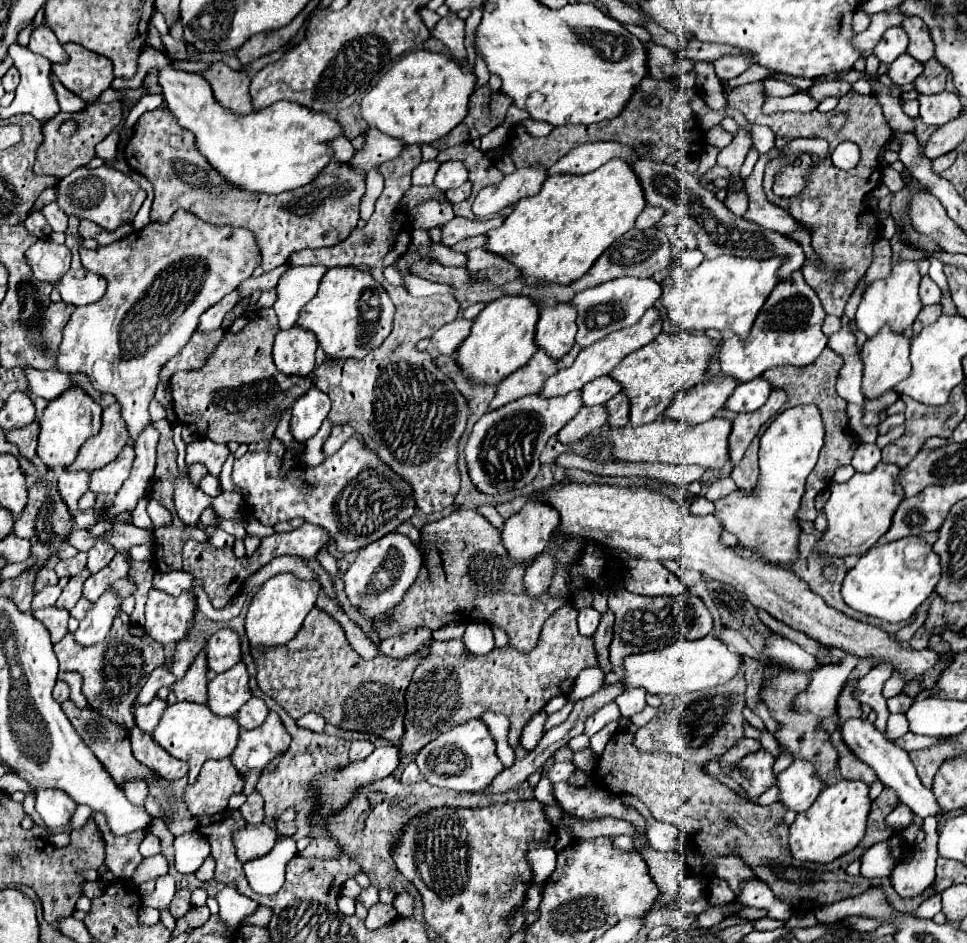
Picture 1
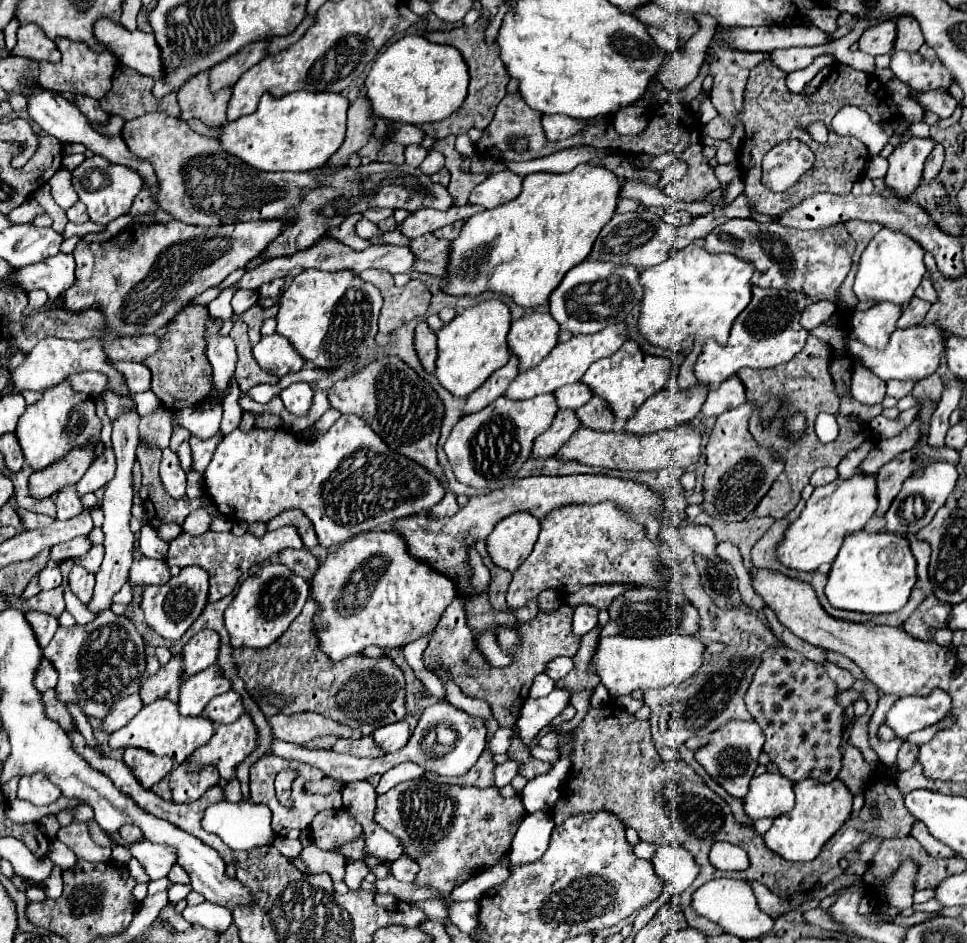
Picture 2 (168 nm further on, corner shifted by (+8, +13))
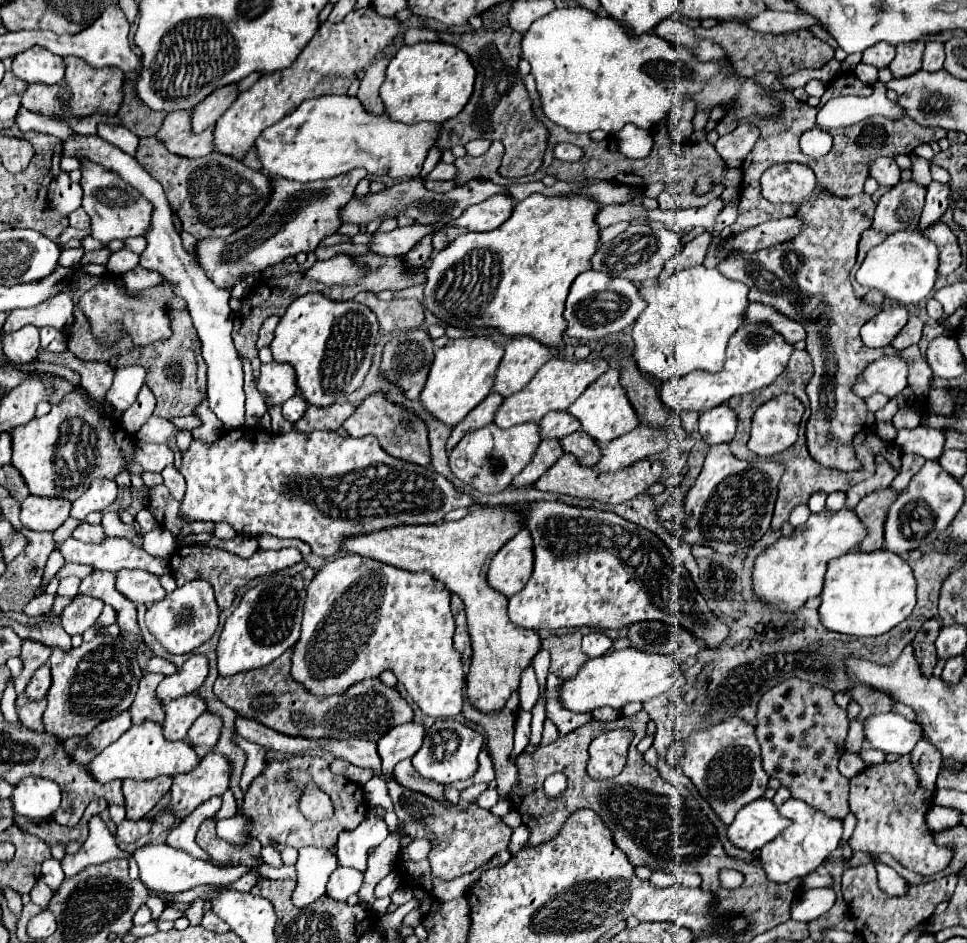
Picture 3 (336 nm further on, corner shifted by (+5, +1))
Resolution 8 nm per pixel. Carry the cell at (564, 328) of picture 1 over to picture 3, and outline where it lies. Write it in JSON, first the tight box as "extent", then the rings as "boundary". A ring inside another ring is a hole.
{"extent":[491,338,551,398],"boundary":[[[513,338],[505,346],[505,356],[495,372],[495,382],[491,392],[501,394],[503,398],[519,392],[535,372],[551,358],[551,350],[531,338]]]}

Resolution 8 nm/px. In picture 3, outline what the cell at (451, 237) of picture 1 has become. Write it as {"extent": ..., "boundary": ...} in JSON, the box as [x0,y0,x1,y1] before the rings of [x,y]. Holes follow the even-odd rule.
{"extent":[369,224,433,256],"boundary":[[[413,224],[405,228],[395,228],[393,232],[373,232],[369,250],[379,254],[379,256],[403,256],[409,252],[415,242],[419,242],[425,234],[429,234],[433,228],[425,224]]]}

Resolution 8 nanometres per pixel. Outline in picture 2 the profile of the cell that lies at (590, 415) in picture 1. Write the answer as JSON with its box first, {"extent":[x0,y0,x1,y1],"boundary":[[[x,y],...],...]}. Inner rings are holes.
{"extent":[532,410,580,458],"boundary":[[[560,410],[552,422],[552,426],[540,434],[534,442],[532,456],[534,458],[546,458],[554,456],[562,444],[568,442],[568,438],[580,428],[580,418],[576,418],[574,410]]]}

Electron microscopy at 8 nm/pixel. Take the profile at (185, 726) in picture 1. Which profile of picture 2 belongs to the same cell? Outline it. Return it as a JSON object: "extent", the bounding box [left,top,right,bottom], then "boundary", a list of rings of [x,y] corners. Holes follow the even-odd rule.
{"extent":[108,698,214,762],"boundary":[[[162,698],[162,700],[156,700],[148,706],[144,706],[128,726],[112,732],[108,744],[112,748],[128,748],[128,746],[136,746],[136,748],[144,748],[144,750],[150,750],[158,756],[170,756],[174,758],[176,762],[184,762],[192,750],[208,744],[208,738],[212,738],[214,734],[214,726],[212,722],[208,722],[208,718],[204,716],[180,716],[178,710],[176,710],[176,702],[172,704],[170,700]]]}

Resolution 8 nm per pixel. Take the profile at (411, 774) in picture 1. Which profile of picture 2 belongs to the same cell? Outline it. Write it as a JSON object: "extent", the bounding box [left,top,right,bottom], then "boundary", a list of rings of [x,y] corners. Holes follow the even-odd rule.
{"extent":[376,762,424,794],"boundary":[[[402,762],[402,764],[396,764],[394,768],[390,768],[386,774],[382,774],[380,778],[380,784],[376,786],[376,794],[382,794],[386,790],[390,790],[392,786],[400,784],[400,782],[408,782],[408,780],[414,780],[418,776],[424,774],[424,768],[420,768],[418,764],[412,764],[412,762]]]}

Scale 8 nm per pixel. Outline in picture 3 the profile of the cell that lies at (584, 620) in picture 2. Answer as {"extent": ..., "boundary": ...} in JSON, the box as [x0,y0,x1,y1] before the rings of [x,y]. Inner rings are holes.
{"extent":[583,632,611,658],"boundary":[[[591,632],[587,636],[583,636],[583,652],[589,656],[589,658],[599,658],[599,656],[605,656],[611,648],[611,638],[607,638],[605,634],[601,632]]]}

